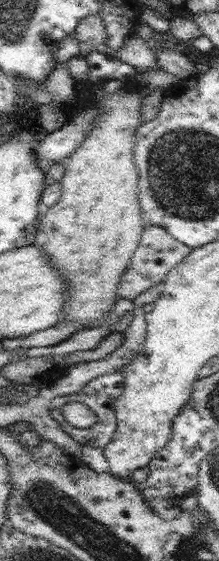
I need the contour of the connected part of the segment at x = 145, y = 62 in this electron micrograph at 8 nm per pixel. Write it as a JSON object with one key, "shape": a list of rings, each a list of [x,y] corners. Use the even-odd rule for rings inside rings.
{"shape":[[[136,33],[130,36],[116,52],[115,57],[135,69],[136,73],[154,71],[157,60],[151,52],[151,46]]]}

